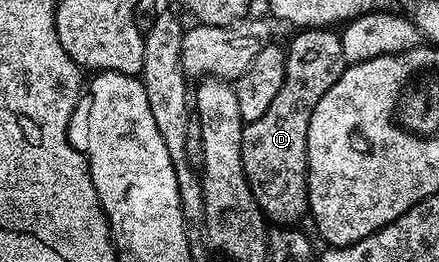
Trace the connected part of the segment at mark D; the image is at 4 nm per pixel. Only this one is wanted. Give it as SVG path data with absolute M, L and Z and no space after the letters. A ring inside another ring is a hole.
M308 27L286 45L286 75L282 91L274 95L266 115L245 124L242 167L250 191L265 218L276 227L296 227L308 213L308 128L318 99L338 83L346 62L339 32L328 27Z

